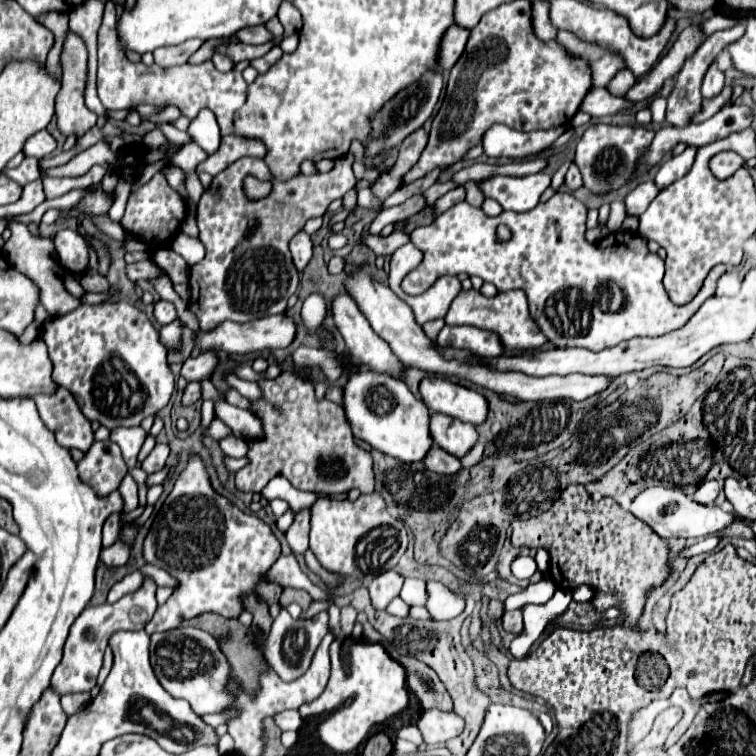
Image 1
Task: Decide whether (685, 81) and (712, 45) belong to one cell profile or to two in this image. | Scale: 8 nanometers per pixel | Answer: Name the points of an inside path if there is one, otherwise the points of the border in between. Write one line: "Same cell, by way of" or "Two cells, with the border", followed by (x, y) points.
Same cell, by way of (683, 80)

